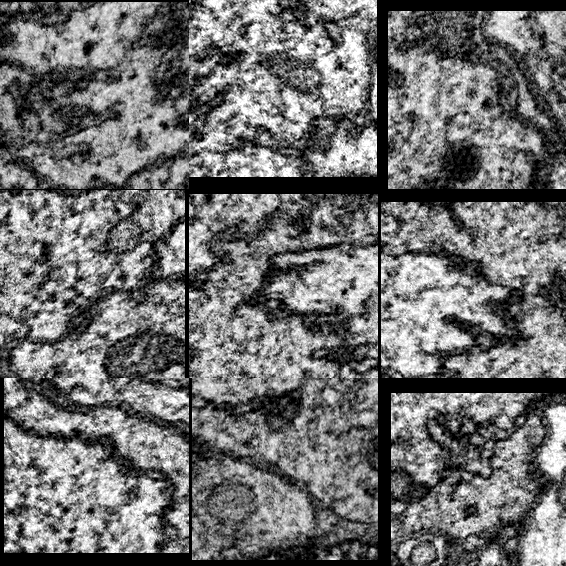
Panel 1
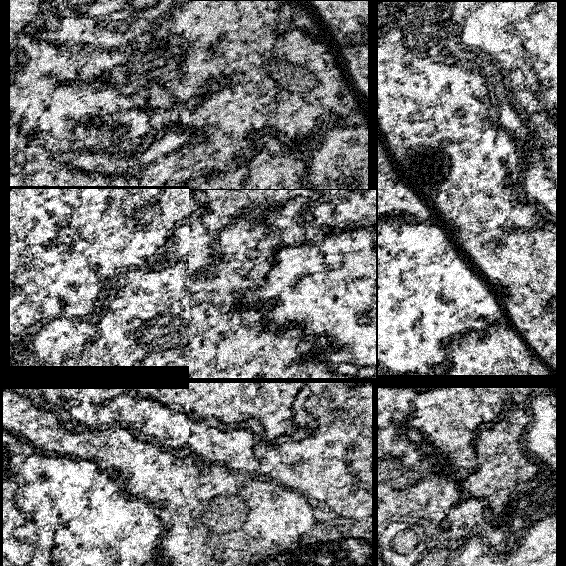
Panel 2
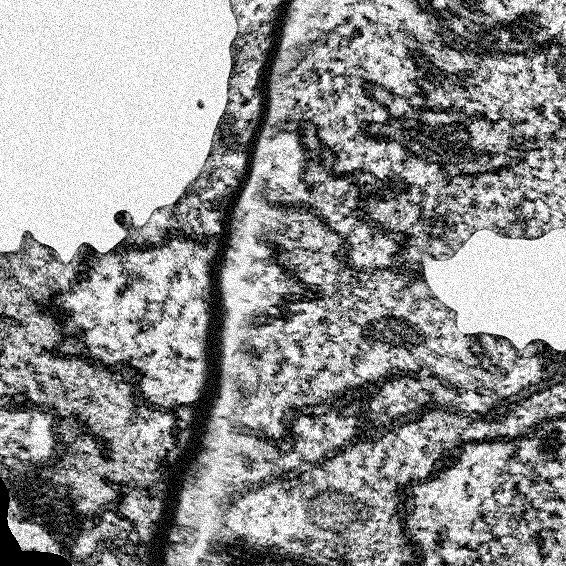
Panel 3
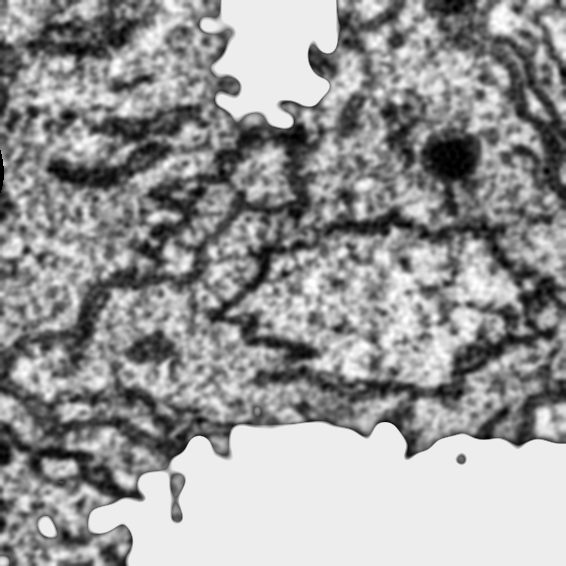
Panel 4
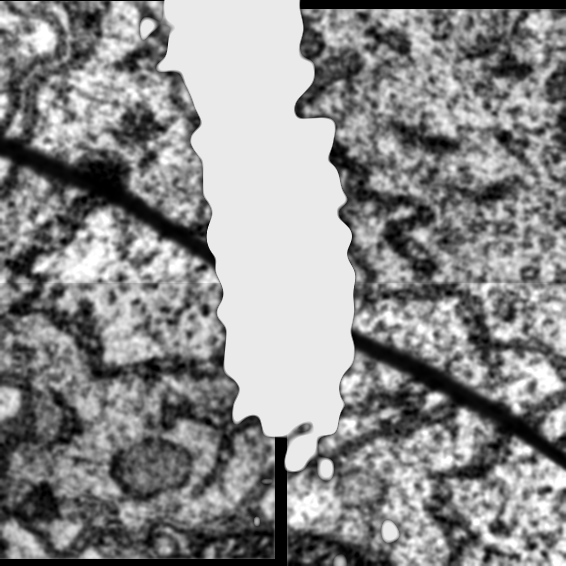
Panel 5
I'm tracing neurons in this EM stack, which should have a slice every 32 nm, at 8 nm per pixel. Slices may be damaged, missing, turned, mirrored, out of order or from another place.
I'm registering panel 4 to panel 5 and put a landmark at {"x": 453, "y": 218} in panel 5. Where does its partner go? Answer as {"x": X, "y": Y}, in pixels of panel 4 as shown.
{"x": 123, "y": 202}

